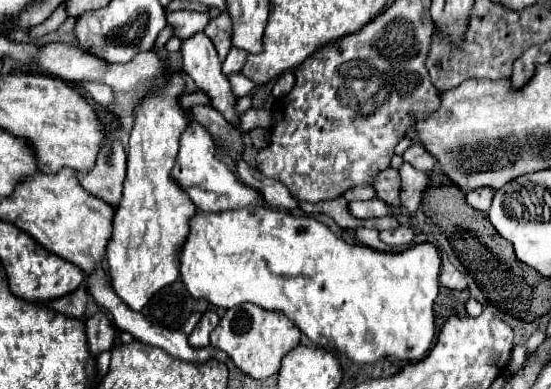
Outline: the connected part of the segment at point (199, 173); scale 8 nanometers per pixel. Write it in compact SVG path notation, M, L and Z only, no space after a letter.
M192 122L180 140L180 152L172 176L188 192L200 212L224 212L244 206L264 206L264 198L242 180L238 180L236 174L220 160L210 134L198 122Z

